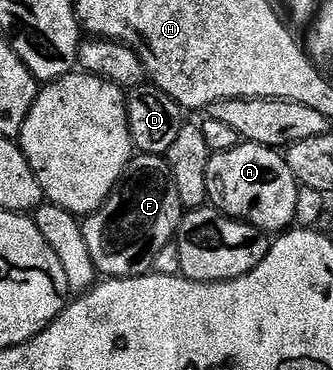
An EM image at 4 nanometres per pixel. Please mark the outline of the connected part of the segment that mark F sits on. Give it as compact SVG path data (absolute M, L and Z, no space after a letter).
M138 153L127 164L123 176L107 196L107 200L95 213L82 221L83 240L87 240L87 252L95 264L98 275L105 278L137 278L153 269L155 252L177 237L177 229L183 217L183 207L179 200L179 188L171 176L171 168L160 154Z

